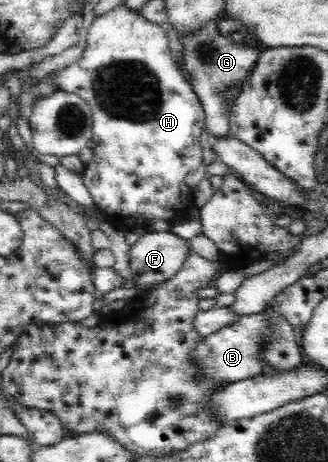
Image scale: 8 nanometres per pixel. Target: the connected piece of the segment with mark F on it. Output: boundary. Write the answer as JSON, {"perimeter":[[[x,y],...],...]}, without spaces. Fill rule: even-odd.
{"perimeter":[[[170,231],[146,233],[130,247],[130,269],[135,277],[134,288],[146,290],[168,281],[184,265],[191,251],[189,240]]]}

